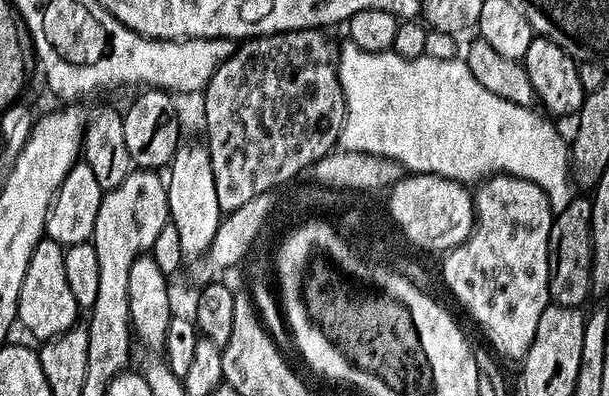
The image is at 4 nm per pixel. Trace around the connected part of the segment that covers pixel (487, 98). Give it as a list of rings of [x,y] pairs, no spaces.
[[[346,39],[340,45],[336,68],[346,105],[345,121],[338,136],[341,148],[387,157],[397,161],[411,174],[434,173],[437,177],[447,177],[449,181],[478,183],[495,175],[528,179],[548,195],[554,214],[568,207],[572,200],[572,178],[567,138],[558,134],[553,120],[537,117],[533,108],[525,109],[516,103],[508,103],[508,99],[500,99],[500,95],[492,95],[492,91],[476,83],[465,60],[458,57],[452,60],[432,59],[428,56],[404,59],[393,51],[365,53]]]

